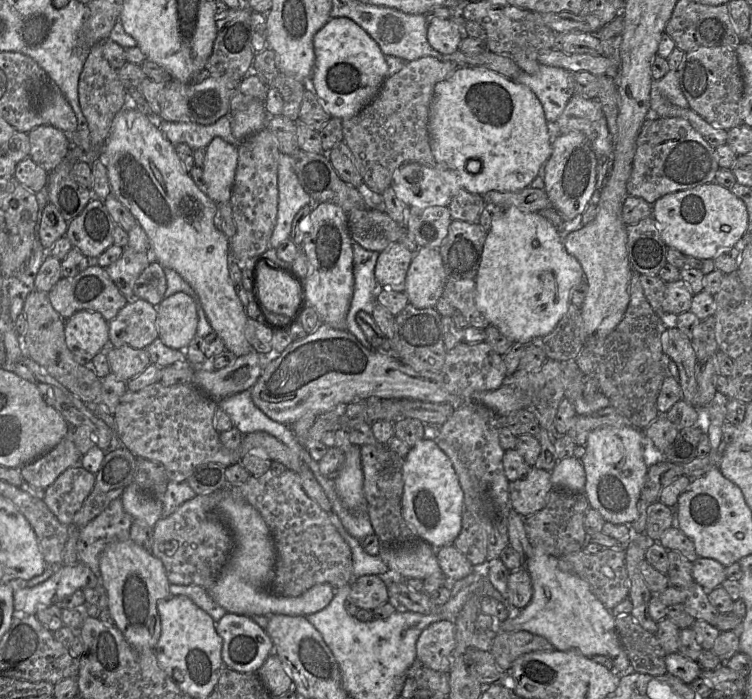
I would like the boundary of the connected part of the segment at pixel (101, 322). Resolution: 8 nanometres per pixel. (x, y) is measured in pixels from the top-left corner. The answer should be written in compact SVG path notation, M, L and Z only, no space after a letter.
M81 310L65 321L65 339L73 358L90 366L109 339L108 321L99 312Z

